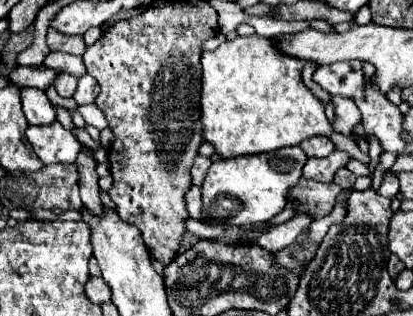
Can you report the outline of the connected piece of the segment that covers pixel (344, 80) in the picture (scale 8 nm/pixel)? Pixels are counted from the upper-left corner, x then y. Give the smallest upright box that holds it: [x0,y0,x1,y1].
[313,61,365,99]

